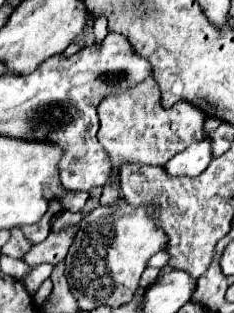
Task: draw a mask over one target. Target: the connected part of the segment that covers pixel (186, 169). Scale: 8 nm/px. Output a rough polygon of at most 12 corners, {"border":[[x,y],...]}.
{"border":[[209,136],[165,164],[171,176],[197,176],[213,160]]}

